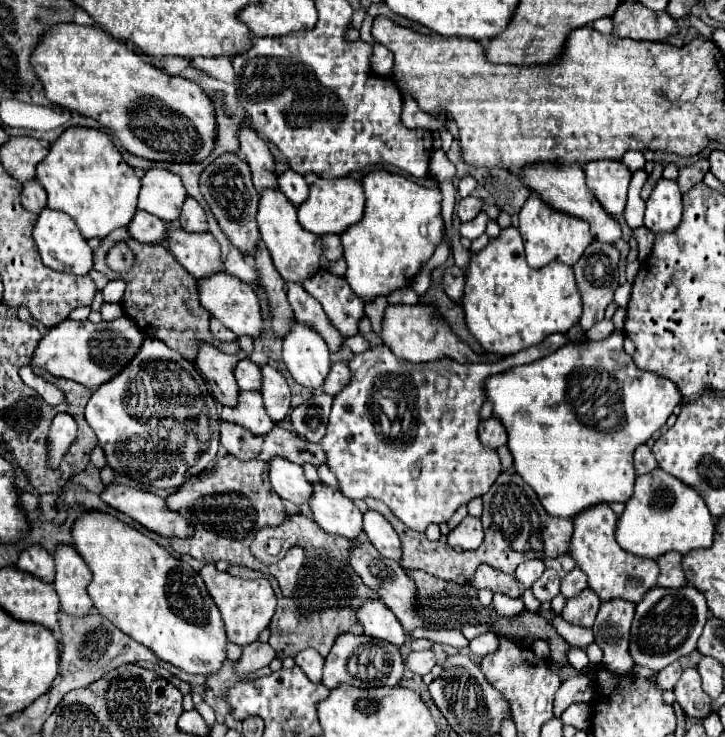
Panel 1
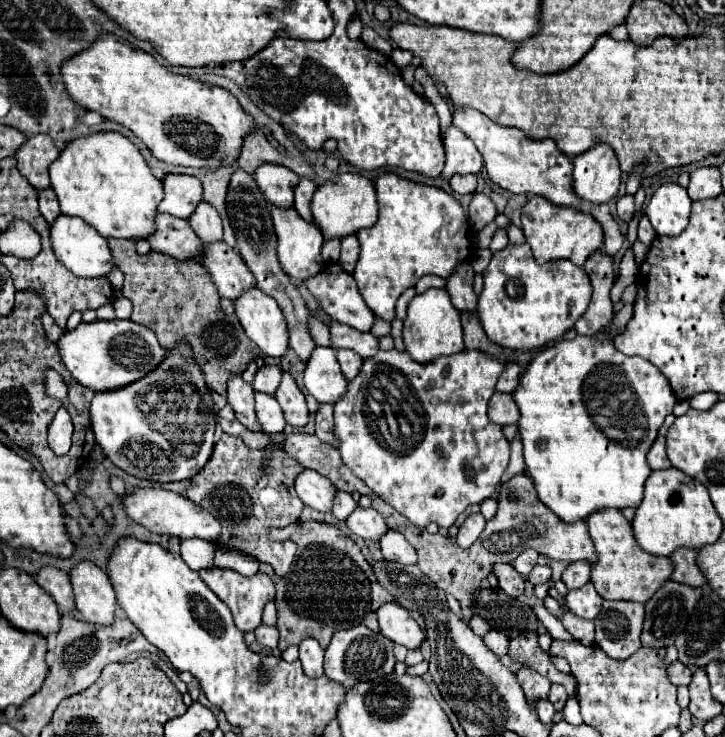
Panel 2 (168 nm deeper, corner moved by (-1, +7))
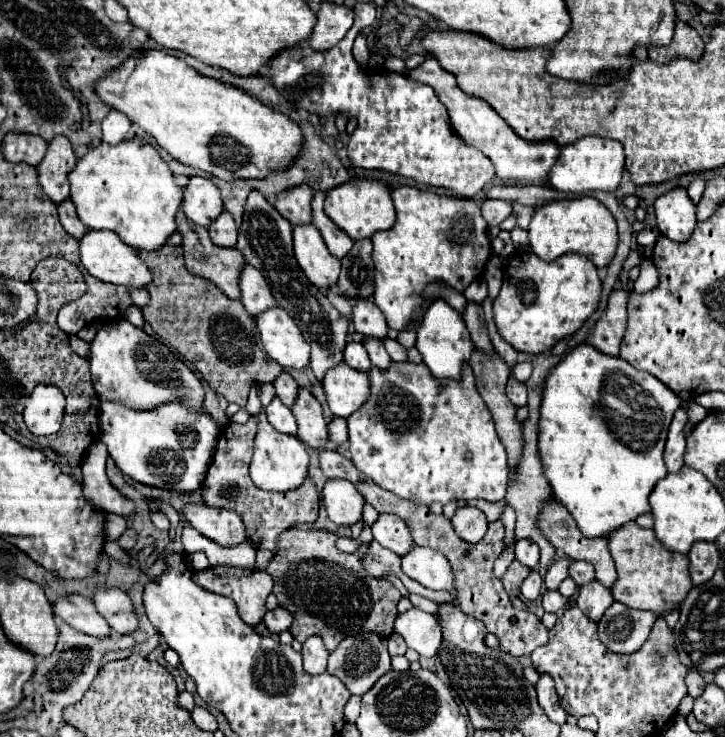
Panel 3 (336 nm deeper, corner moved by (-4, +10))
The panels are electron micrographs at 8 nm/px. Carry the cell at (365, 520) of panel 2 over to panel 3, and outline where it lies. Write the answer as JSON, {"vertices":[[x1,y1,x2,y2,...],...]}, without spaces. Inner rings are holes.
{"vertices":[[379,514,379,518,371,524,371,532,373,540,393,550,397,556,403,556,403,552,407,552,407,548,413,544,409,528,395,514]]}

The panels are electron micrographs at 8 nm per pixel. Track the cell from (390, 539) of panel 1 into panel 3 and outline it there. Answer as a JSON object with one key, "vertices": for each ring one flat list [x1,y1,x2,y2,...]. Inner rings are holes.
{"vertices":[[413,544,411,550,405,556,401,556,401,570,403,574,417,580,425,588,449,590,455,596,455,588,451,582,451,568,447,564,447,558,431,548]]}

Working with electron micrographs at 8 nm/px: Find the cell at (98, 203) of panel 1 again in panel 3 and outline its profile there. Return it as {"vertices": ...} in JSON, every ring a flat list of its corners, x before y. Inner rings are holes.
{"vertices":[[123,140,115,146,103,142,99,148,89,148,89,152,77,162,77,166,67,174,71,184,71,200,77,208,79,220,89,228,111,230,125,244,137,250,155,250,165,244,167,236,175,232,175,212,183,200,183,190,173,182,169,166,161,160,157,150,143,140]]}

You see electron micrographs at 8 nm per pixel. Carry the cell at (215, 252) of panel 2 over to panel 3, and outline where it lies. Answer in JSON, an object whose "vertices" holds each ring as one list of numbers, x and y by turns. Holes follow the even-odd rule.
{"vertices":[[243,266,239,276,239,290,241,302,251,316,257,316,259,312,263,312,263,308,271,308,271,304,277,304,271,296,271,290,267,288,267,282,263,280,263,274,253,266]]}

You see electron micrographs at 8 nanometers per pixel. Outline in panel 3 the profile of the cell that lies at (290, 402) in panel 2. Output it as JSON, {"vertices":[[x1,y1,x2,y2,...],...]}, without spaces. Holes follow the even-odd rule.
{"vertices":[[299,388,297,398,291,406,291,412,293,412,297,426,299,426,297,436,313,448,325,448,327,422,323,420,321,404,311,396,309,390]]}

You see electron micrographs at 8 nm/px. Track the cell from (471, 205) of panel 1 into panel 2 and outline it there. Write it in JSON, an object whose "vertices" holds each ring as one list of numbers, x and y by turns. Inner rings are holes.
{"vertices":[[474,193,474,199,472,199,470,209,468,209,468,219,470,219,472,227,476,231,484,229,488,223,494,221,496,215,498,215,498,211,496,211,496,205,492,203,492,199,482,195,482,193]]}

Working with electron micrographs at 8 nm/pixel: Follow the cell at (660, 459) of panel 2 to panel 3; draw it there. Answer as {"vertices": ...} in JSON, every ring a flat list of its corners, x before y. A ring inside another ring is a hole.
{"vertices":[[679,408,669,426,667,444,665,444,665,452,663,452,663,460,665,460,669,472,677,472,683,466,683,452,685,452,683,426,685,426,685,422,687,422,687,416,685,416,683,408]]}

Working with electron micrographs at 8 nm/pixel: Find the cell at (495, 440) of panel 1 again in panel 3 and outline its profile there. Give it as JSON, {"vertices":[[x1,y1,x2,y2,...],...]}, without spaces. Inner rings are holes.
{"vertices":[[509,378,509,382,507,382,507,398,509,398,511,404,517,406,517,408,525,406,525,404,527,404,527,388,525,388,525,384]]}

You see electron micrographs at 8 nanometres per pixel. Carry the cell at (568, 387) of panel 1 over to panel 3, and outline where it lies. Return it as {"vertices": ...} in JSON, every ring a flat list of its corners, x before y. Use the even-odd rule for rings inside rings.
{"vertices":[[589,344,571,348,565,358,555,364,543,386,539,406,539,458,553,496,575,516,583,536,609,536,613,530,639,514,649,512,649,494,657,480,667,476,663,448,669,424,681,400,661,380,649,372,635,370,619,356,599,352]]}

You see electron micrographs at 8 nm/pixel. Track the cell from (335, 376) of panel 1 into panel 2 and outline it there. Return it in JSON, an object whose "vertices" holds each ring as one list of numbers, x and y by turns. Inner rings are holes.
{"vertices":[[338,349,336,351,336,359,338,359,340,369,342,369,342,373,344,373,344,377,348,381,352,381,360,373,360,363,364,361,360,355,356,355,350,349]]}

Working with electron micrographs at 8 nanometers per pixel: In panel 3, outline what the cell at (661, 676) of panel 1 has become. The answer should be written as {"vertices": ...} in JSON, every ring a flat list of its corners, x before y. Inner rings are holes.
{"vertices":[[689,670,689,672,687,672,685,684,687,684,687,688,689,688,689,696,691,696,691,698,697,698,699,692,703,692,703,688,705,688,705,680,701,678,701,674,699,674,697,670]]}

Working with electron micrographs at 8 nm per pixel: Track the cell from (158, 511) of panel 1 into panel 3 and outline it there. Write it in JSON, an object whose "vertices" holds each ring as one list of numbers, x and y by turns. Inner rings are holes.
{"vertices":[[187,502,183,504,183,516,197,532,201,532,205,538,223,544,233,546,247,540,243,522,239,520,237,512,221,510,221,508,209,508,205,504]]}

